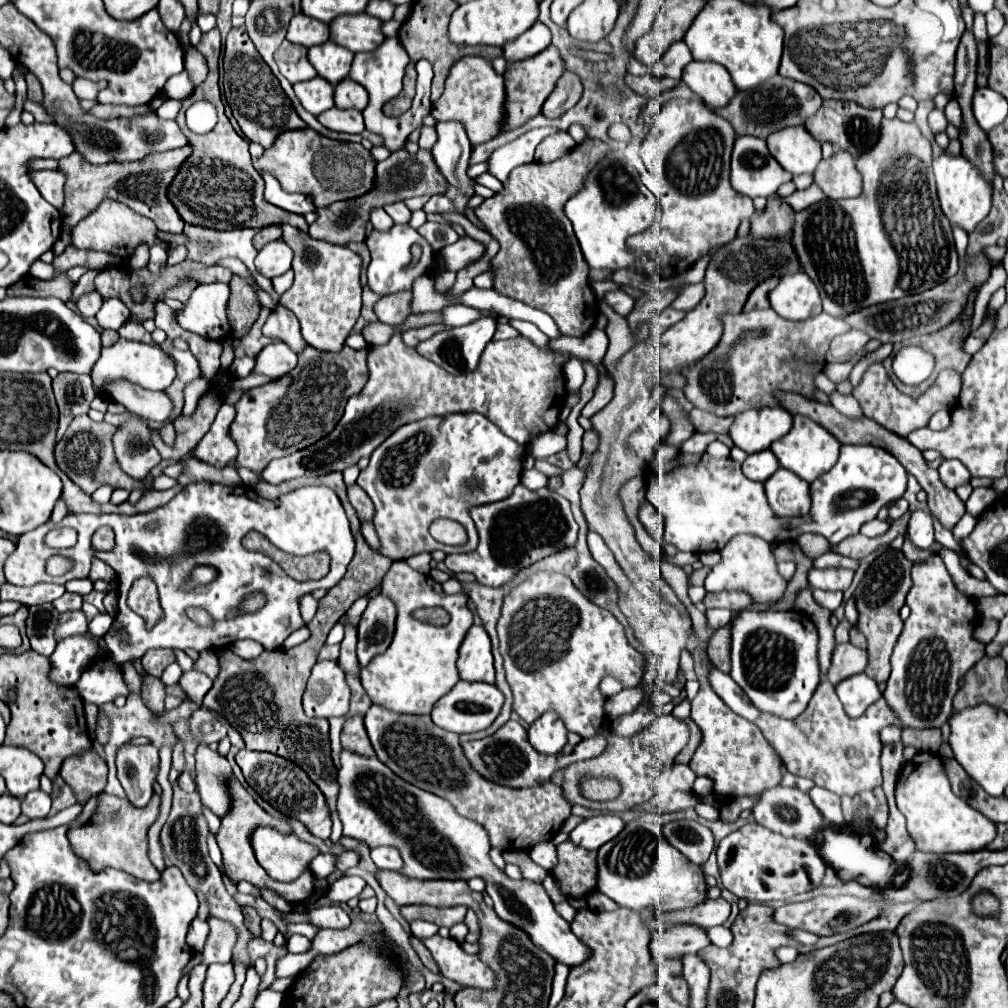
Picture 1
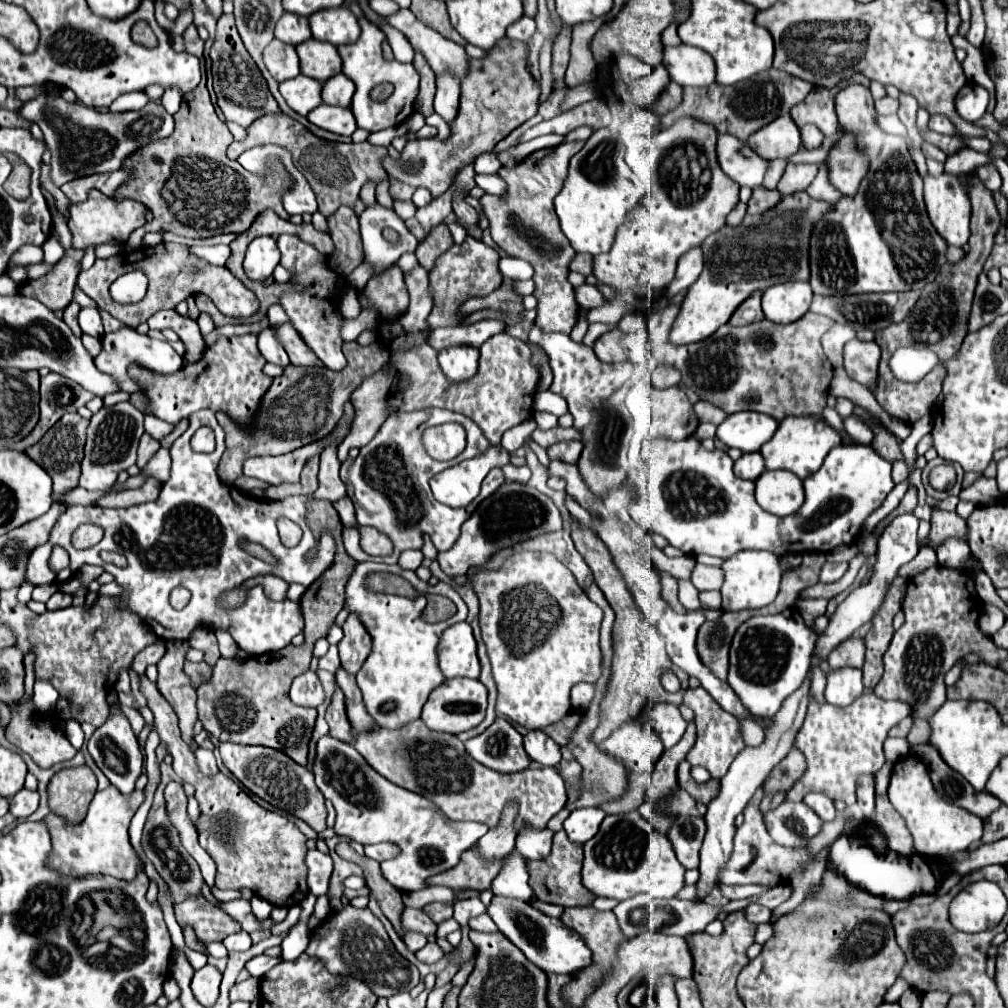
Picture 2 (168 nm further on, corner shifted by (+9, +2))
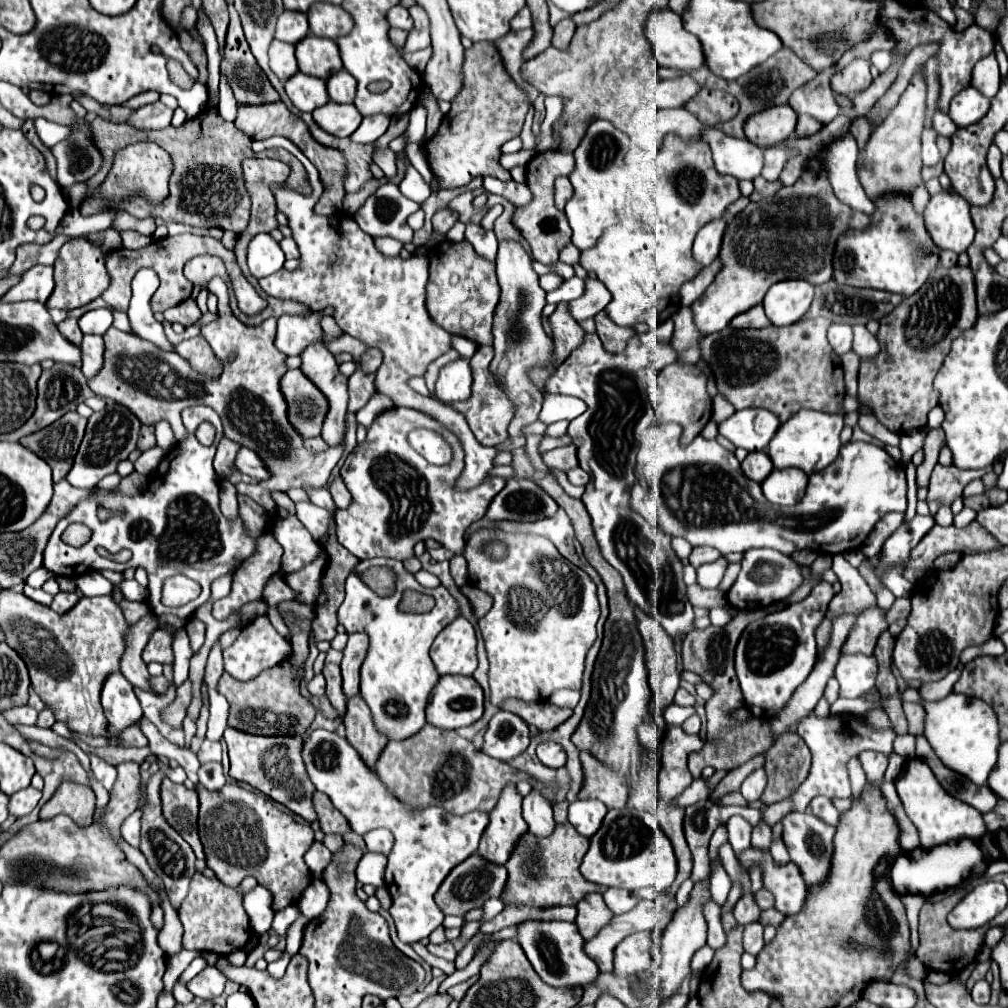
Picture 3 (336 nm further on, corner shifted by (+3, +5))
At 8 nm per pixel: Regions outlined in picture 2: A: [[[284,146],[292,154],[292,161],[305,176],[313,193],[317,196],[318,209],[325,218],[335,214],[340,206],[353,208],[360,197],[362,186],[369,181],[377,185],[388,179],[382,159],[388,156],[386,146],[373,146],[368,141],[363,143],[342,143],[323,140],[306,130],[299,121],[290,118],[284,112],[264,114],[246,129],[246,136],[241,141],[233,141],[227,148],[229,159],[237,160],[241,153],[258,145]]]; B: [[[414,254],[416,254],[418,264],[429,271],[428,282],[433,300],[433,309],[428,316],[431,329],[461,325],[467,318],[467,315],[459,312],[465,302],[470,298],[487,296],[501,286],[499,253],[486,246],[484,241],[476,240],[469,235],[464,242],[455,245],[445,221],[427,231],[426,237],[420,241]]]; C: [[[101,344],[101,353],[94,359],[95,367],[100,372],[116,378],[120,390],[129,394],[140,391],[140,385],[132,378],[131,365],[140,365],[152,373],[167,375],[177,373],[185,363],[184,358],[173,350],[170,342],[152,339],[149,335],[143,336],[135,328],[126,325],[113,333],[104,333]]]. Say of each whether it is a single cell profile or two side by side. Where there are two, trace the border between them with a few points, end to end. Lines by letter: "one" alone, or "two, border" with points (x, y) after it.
A: one
B: two, border (453, 245), (435, 259), (430, 271)
C: one

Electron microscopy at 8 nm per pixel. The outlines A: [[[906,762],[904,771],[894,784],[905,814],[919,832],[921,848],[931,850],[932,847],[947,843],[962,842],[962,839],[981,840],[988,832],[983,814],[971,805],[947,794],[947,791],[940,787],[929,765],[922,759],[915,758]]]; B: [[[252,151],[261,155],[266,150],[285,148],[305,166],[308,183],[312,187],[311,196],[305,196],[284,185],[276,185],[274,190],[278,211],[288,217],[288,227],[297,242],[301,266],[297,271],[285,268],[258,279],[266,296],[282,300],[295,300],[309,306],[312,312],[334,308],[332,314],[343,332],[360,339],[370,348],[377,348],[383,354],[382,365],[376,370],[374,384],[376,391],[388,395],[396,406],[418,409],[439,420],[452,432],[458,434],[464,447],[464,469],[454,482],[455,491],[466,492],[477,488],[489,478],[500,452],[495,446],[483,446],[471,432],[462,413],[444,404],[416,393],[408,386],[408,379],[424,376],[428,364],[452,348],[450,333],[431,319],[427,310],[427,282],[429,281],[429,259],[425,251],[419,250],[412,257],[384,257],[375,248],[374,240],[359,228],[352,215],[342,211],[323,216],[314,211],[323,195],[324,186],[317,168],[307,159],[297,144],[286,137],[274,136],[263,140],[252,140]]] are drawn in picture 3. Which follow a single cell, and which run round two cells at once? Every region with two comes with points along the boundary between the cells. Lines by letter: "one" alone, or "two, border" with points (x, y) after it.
A: one
B: one

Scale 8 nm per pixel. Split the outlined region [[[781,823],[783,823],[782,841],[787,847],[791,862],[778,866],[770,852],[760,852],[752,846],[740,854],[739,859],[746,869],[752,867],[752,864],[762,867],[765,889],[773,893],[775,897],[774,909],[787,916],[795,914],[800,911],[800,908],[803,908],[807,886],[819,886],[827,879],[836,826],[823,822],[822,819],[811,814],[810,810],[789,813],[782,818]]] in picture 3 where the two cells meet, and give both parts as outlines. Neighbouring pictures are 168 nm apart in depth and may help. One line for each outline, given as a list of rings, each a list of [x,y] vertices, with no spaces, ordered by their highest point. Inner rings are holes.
[[[810,810],[789,813],[782,818],[781,823],[783,823],[782,841],[791,857],[790,861],[799,867],[805,884],[819,886],[828,877],[836,826],[823,822],[811,814]]]
[[[752,846],[740,854],[740,861],[746,869],[758,864],[763,870],[765,889],[773,893],[775,907],[784,916],[795,914],[803,908],[807,894],[807,884],[795,863],[778,866],[770,852],[760,852]]]

